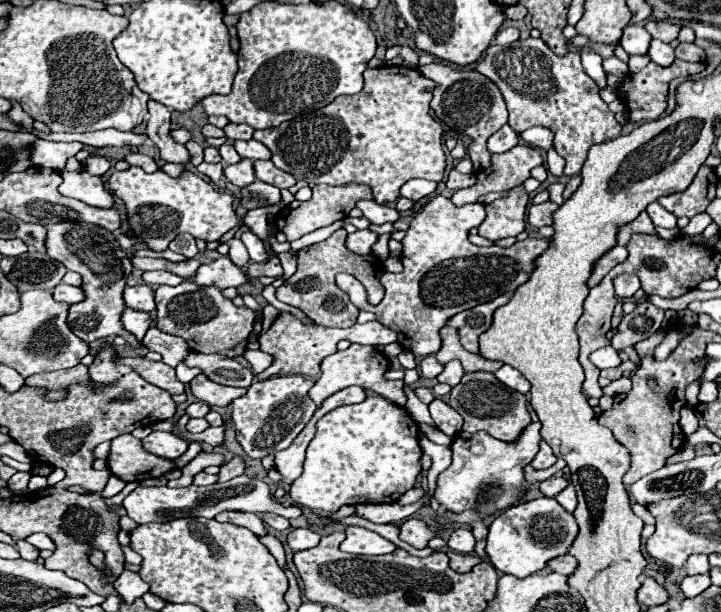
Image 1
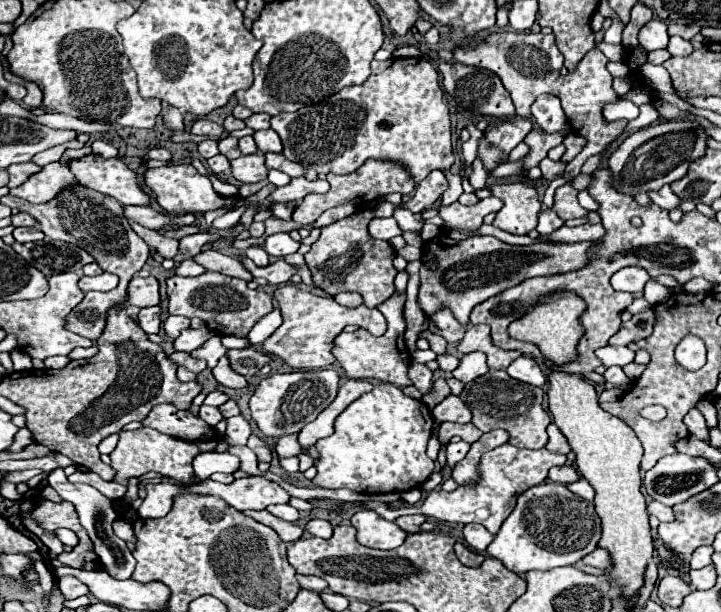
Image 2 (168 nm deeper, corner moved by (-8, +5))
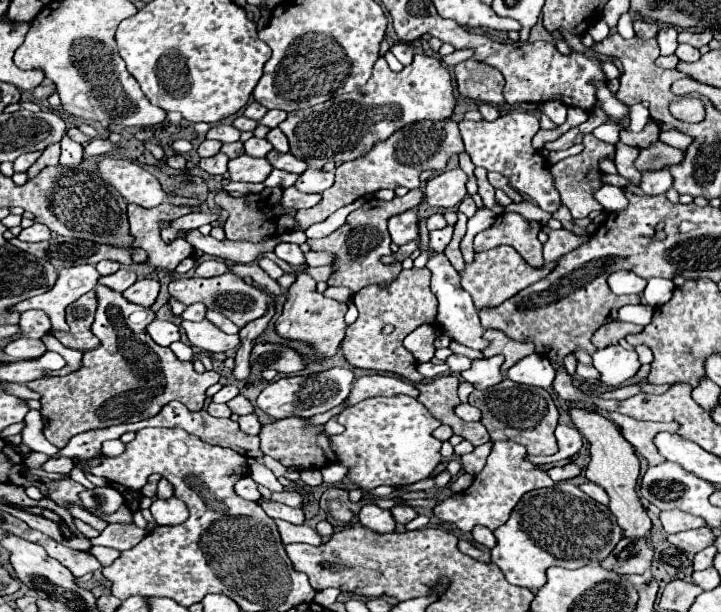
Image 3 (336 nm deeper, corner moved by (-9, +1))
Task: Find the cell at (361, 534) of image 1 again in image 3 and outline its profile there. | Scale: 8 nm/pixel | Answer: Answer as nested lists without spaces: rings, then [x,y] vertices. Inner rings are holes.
[[[367,504],[367,506],[361,508],[359,522],[365,528],[375,530],[377,534],[391,534],[391,532],[395,532],[395,520],[393,520],[391,512],[389,510],[381,510],[375,504]]]

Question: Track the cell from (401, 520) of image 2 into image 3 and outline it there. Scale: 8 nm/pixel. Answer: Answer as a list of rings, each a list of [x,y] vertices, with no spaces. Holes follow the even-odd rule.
[[[395,506],[395,508],[391,508],[391,514],[393,514],[395,522],[399,522],[399,524],[407,524],[417,518],[417,512],[411,506]]]

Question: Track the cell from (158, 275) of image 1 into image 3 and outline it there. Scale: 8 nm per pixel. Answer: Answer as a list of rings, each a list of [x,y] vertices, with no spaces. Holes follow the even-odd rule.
[[[203,260],[195,266],[195,276],[217,276],[227,272],[227,264],[223,260]]]

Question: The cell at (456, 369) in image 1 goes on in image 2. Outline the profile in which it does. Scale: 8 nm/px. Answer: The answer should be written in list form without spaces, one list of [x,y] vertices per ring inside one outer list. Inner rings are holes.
[[[470,352],[470,354],[466,354],[466,356],[460,360],[460,366],[458,366],[452,374],[454,374],[454,378],[458,378],[460,382],[468,384],[468,382],[472,382],[474,378],[486,374],[488,370],[490,370],[490,368],[486,366],[486,354],[482,354],[482,352]]]

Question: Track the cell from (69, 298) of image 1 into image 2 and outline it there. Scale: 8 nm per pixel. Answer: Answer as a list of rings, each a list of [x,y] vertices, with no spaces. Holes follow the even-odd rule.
[[[104,272],[100,276],[82,276],[80,280],[80,286],[84,292],[90,292],[90,290],[100,290],[100,292],[110,292],[118,286],[118,276],[116,274],[110,274],[110,272]]]

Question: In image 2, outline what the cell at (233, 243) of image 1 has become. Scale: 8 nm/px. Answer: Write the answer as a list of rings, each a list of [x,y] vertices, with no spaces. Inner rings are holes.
[[[252,246],[246,250],[246,256],[256,264],[256,266],[268,266],[270,264],[270,256],[266,254],[264,248],[260,246]]]

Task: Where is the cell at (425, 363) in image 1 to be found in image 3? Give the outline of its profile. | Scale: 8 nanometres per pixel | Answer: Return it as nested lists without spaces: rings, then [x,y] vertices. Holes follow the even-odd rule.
[[[449,356],[447,360],[445,360],[445,364],[449,366],[449,370],[453,372],[453,374],[461,374],[463,370],[467,370],[469,366],[471,366],[471,360],[469,358],[465,358],[465,356]]]

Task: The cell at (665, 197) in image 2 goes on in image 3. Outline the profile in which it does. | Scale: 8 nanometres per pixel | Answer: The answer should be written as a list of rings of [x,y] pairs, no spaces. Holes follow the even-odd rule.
[[[657,170],[657,172],[647,172],[641,178],[641,190],[649,196],[659,196],[665,194],[673,184],[673,178],[669,170]]]

